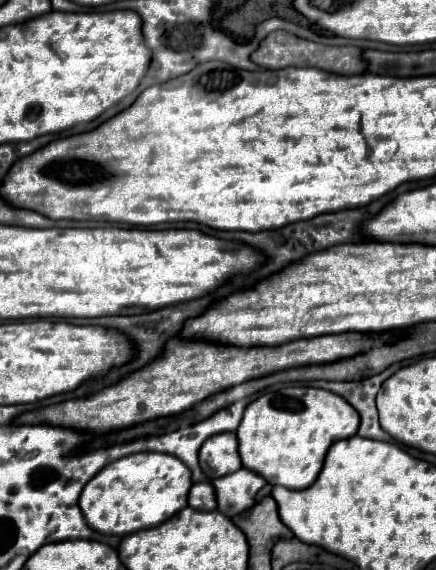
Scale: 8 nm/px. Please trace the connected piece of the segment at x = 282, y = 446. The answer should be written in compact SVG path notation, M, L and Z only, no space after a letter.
M274 387L254 399L238 427L242 465L260 473L270 485L306 489L316 481L324 457L334 441L356 435L360 417L340 395L314 387Z

